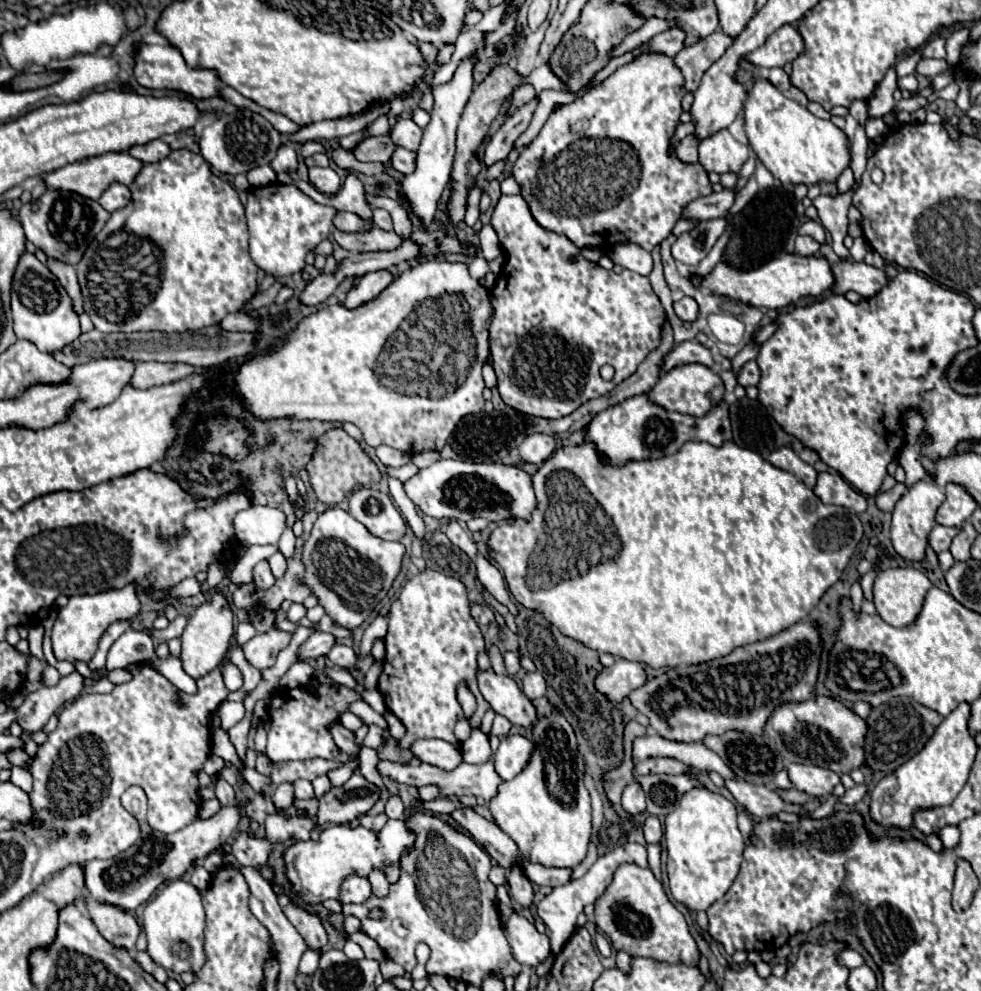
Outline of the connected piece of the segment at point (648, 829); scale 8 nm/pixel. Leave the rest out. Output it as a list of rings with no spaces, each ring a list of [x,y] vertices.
[[[650,815],[644,821],[644,837],[646,837],[646,843],[658,843],[662,839],[662,823],[658,821],[658,817]]]

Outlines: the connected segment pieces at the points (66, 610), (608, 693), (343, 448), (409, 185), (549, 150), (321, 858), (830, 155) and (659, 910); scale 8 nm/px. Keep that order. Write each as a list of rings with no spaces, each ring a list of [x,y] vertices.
[[[128,585],[120,591],[104,591],[96,595],[76,595],[70,597],[68,605],[58,611],[58,619],[52,627],[52,651],[58,661],[84,661],[88,663],[98,649],[98,641],[102,633],[116,621],[132,619],[140,611],[138,589],[136,585]]]
[[[616,659],[612,667],[602,669],[596,679],[594,687],[602,693],[610,703],[622,703],[634,689],[646,683],[646,673],[640,663],[632,663],[626,659]]]
[[[332,429],[320,439],[316,455],[308,465],[308,473],[310,473],[310,481],[316,491],[318,501],[326,507],[334,507],[334,505],[342,503],[358,487],[374,485],[382,479],[378,465],[366,455],[366,451],[358,445],[358,441],[354,441],[342,429]]]
[[[470,57],[462,59],[452,81],[446,85],[436,85],[432,95],[434,95],[434,109],[430,113],[432,121],[424,129],[424,137],[418,149],[418,159],[416,159],[416,171],[404,177],[400,195],[406,195],[412,203],[410,209],[410,219],[416,227],[428,227],[434,221],[434,215],[438,211],[438,199],[444,191],[444,187],[451,190],[450,171],[452,171],[452,159],[454,159],[454,149],[456,149],[456,125],[460,121],[460,115],[472,95],[472,67],[474,61]]]
[[[646,51],[632,63],[618,67],[608,79],[574,99],[574,103],[554,109],[538,137],[524,147],[512,169],[534,219],[544,229],[566,235],[576,247],[630,241],[652,251],[672,233],[684,203],[712,193],[704,167],[700,163],[682,163],[670,145],[680,123],[680,101],[684,95],[684,77],[674,59],[664,53]]]
[[[388,819],[380,833],[368,831],[364,827],[352,829],[350,825],[328,825],[318,841],[296,841],[288,845],[282,853],[286,865],[286,877],[290,881],[290,891],[300,897],[304,905],[318,905],[326,899],[340,897],[340,879],[350,873],[368,877],[376,869],[384,869],[390,863],[398,863],[406,847],[412,847],[414,835],[404,827],[404,821]]]
[[[756,79],[744,105],[746,133],[764,167],[782,183],[834,183],[850,165],[850,139],[832,121],[814,117],[794,99],[784,97],[766,79]]]
[[[632,863],[620,865],[606,893],[596,901],[596,925],[608,935],[616,951],[626,951],[630,957],[650,957],[662,963],[698,965],[700,951],[688,931],[684,915],[670,903],[662,883],[642,867]]]

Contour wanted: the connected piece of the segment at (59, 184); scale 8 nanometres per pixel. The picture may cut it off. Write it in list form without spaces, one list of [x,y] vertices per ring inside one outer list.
[[[110,152],[108,155],[98,155],[92,159],[82,159],[76,163],[70,163],[68,167],[50,171],[44,175],[44,181],[48,185],[48,189],[66,189],[78,195],[84,195],[88,199],[98,199],[112,183],[122,183],[122,185],[132,185],[132,181],[136,179],[136,175],[140,173],[140,169],[144,167],[144,163],[140,159],[134,159],[127,152]]]

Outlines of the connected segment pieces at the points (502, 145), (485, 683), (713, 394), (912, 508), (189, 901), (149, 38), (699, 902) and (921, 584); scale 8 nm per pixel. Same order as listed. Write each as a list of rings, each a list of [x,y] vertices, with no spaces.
[[[532,99],[530,103],[526,103],[524,107],[520,107],[512,117],[508,117],[508,121],[496,131],[496,135],[490,139],[486,151],[484,151],[484,163],[486,165],[494,165],[500,159],[506,159],[508,153],[512,151],[514,141],[526,131],[526,127],[530,125],[532,113],[536,109],[538,99]]]
[[[480,671],[478,685],[490,707],[508,717],[514,725],[532,727],[538,713],[532,701],[520,691],[516,681],[508,675],[496,675],[494,671]]]
[[[692,363],[692,365],[674,367],[672,371],[666,371],[660,377],[660,381],[646,395],[648,395],[648,401],[664,407],[666,411],[678,411],[678,413],[702,417],[716,403],[720,403],[724,399],[724,385],[722,385],[722,379],[712,369],[698,365],[698,363]]]
[[[924,479],[918,481],[894,507],[892,513],[892,529],[890,529],[890,539],[892,539],[892,547],[894,551],[906,559],[906,561],[922,561],[926,557],[926,547],[928,547],[928,535],[932,531],[932,527],[936,525],[936,509],[942,505],[944,501],[944,491]]]
[[[170,881],[148,905],[144,907],[144,933],[148,937],[148,953],[150,957],[168,971],[198,973],[206,963],[204,955],[204,907],[200,901],[198,889],[184,881]]]
[[[158,33],[146,35],[136,51],[136,67],[134,67],[136,81],[148,89],[170,89],[184,93],[192,99],[210,99],[220,93],[224,83],[220,81],[214,69],[192,69],[186,65],[182,53],[172,47],[169,41]]]
[[[694,787],[666,817],[664,837],[672,895],[694,911],[706,911],[730,889],[740,871],[744,839],[736,825],[734,803],[706,787]]]
[[[898,567],[898,569],[886,569],[878,571],[876,581],[874,581],[874,605],[878,609],[878,615],[892,627],[908,627],[916,621],[918,613],[922,611],[924,597],[932,583],[928,577],[914,569],[914,567]]]

